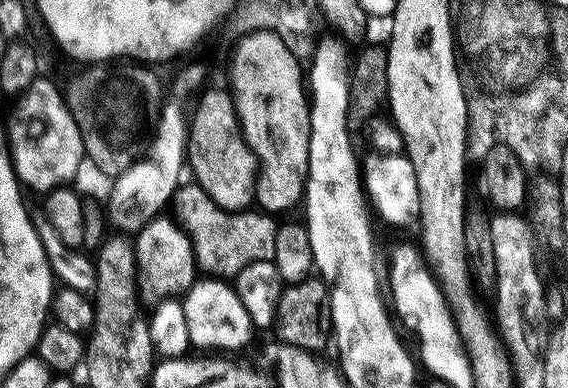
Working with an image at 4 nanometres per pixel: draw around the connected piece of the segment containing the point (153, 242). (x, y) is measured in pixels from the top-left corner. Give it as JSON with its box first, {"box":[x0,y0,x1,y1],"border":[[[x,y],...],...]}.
{"box":[134,217,196,305],"border":[[[155,217],[137,232],[134,244],[136,291],[149,305],[157,305],[166,299],[185,296],[196,282],[196,264],[190,239],[173,218]]]}

